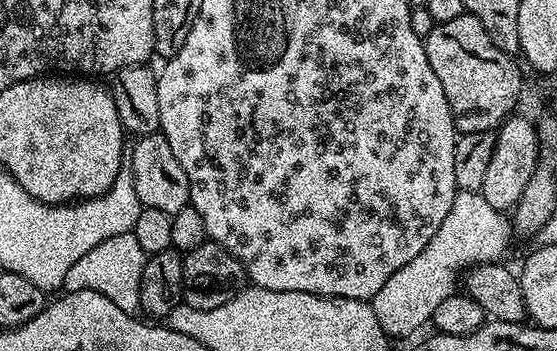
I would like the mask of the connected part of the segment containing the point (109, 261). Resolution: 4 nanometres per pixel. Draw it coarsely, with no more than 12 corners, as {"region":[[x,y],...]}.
{"region":[[131,232],[79,256],[68,292],[94,290],[141,310],[146,257]]}

